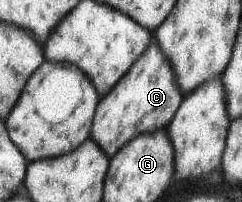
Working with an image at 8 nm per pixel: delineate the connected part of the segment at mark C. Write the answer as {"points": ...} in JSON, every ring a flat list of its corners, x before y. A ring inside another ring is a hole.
{"points":[[152,32,152,42,146,52,130,66,130,70,120,78,118,84,98,103,90,130,90,138,110,156,126,146,140,134,150,134,166,128,174,113,182,104,182,90,178,90,178,82,174,78,174,70,168,58,158,48,158,42]]}

